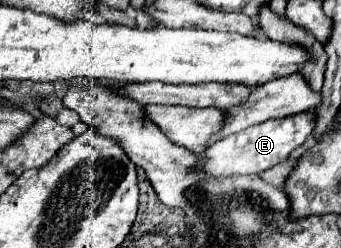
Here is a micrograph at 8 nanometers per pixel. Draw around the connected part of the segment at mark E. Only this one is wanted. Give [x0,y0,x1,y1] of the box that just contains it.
[201,111,317,175]

